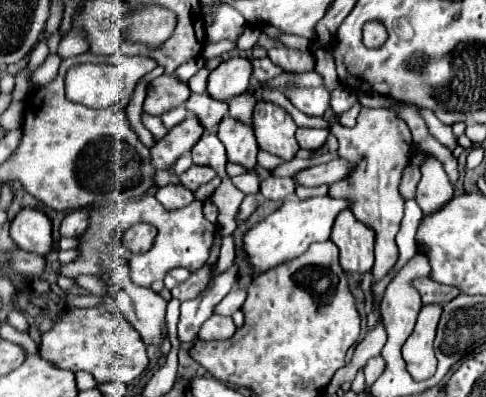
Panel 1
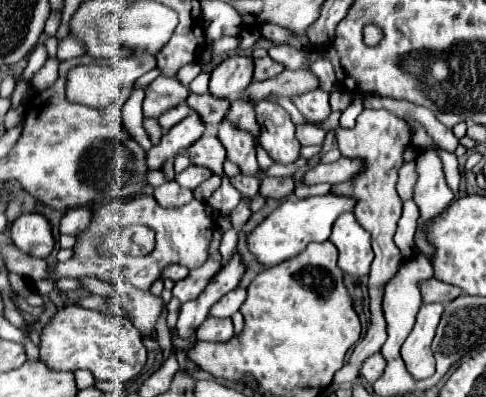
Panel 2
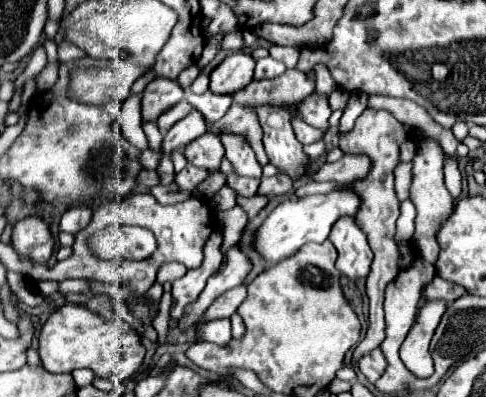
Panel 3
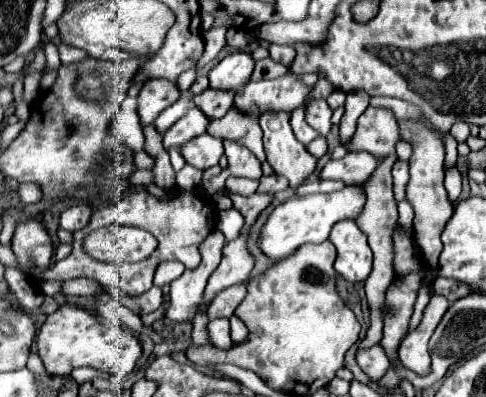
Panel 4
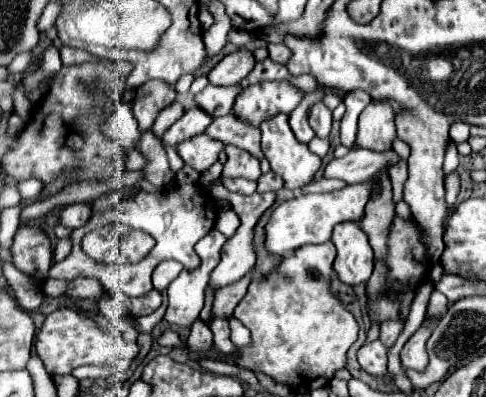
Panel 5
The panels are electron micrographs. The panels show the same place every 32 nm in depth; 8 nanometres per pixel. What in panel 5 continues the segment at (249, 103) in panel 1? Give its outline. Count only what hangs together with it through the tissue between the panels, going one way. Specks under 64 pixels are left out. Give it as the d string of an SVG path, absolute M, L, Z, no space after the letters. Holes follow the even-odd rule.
M232 112L228 116L216 118L208 126L208 136L214 140L220 140L224 144L234 144L238 148L244 148L252 152L258 160L264 158L262 148L260 148L260 128L252 124L244 124L244 120L236 120Z

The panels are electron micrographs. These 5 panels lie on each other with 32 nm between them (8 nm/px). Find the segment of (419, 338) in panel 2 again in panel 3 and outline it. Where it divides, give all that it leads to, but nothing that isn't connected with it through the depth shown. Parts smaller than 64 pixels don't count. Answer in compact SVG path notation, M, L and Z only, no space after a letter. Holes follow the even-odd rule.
M442 300L426 302L420 308L418 320L402 344L400 358L404 366L418 378L429 377L434 372L430 342L444 310L446 310L446 302Z

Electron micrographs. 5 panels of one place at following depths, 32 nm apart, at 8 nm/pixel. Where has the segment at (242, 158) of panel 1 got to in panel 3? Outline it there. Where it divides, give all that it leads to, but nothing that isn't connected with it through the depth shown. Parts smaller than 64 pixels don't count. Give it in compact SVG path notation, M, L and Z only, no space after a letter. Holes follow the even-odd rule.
M220 134L220 140L226 148L226 158L234 164L238 176L250 176L250 178L260 178L262 168L254 156L254 150L250 148L248 140L244 136L236 134Z

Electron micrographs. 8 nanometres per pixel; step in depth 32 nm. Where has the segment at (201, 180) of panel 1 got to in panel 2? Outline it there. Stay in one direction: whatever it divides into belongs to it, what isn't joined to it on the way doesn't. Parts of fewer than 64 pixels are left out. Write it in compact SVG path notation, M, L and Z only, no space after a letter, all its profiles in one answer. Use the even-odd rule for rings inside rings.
M190 164L184 172L176 174L176 182L188 190L194 190L196 186L200 186L204 180L208 180L212 176L212 172L208 172L208 168L200 168L194 164Z

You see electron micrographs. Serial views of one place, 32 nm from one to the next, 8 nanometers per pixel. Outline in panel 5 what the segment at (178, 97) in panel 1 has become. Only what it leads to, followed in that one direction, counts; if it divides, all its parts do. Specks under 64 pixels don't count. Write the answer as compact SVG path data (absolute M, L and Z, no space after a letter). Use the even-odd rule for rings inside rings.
M148 80L146 84L142 84L138 88L138 96L134 98L134 116L140 130L144 132L152 128L160 110L172 104L176 96L176 90L170 84L164 84L164 80Z

